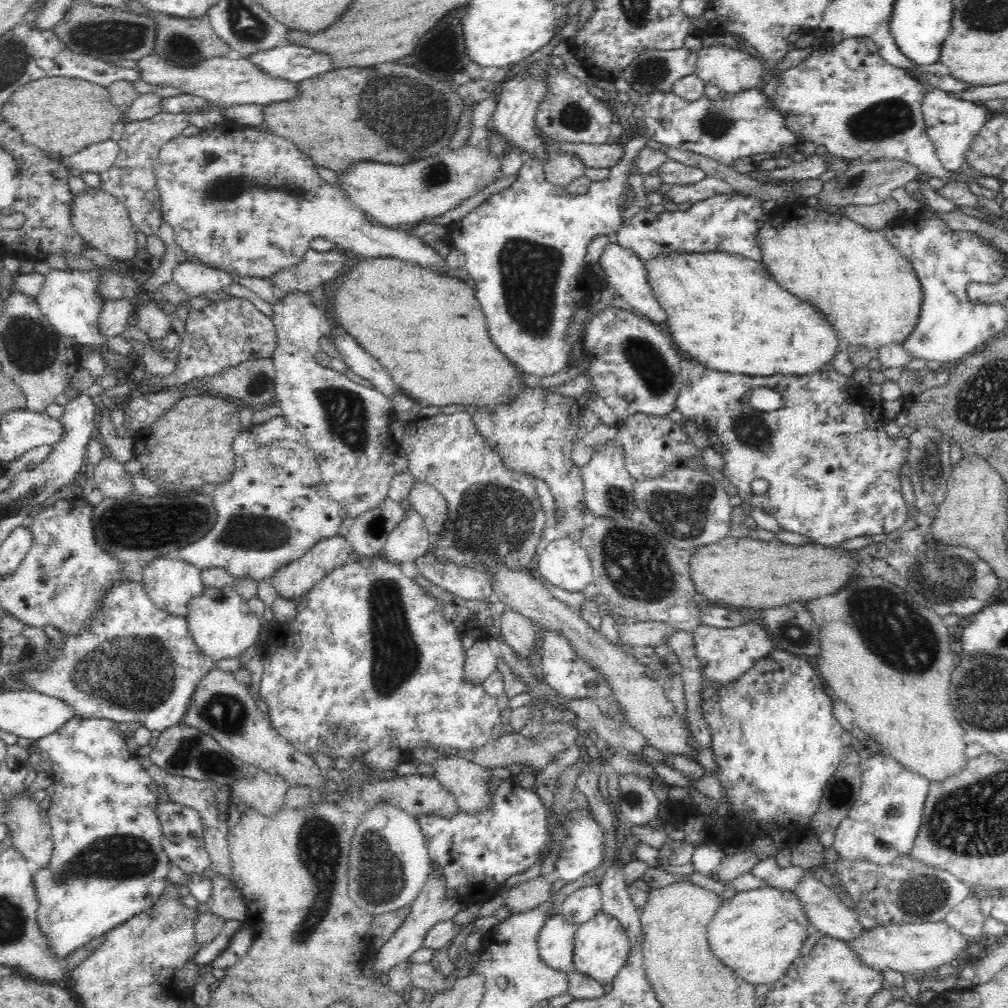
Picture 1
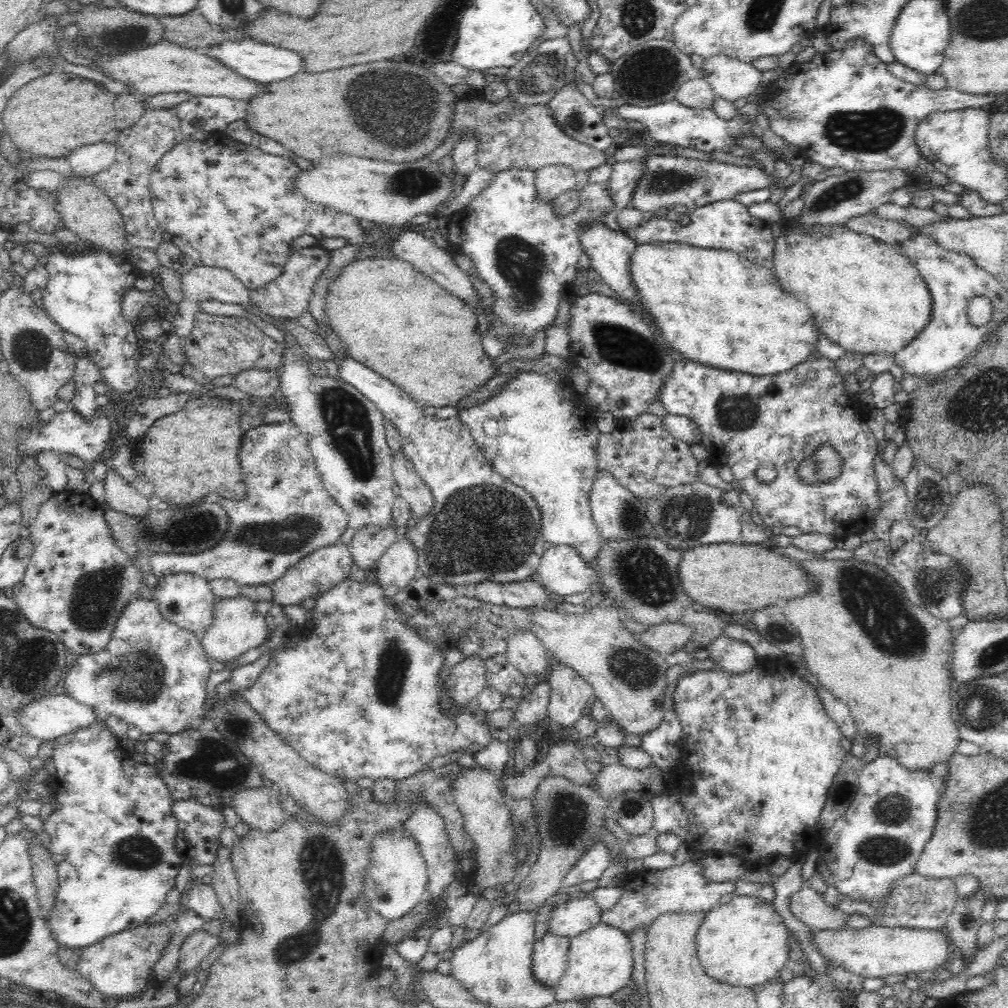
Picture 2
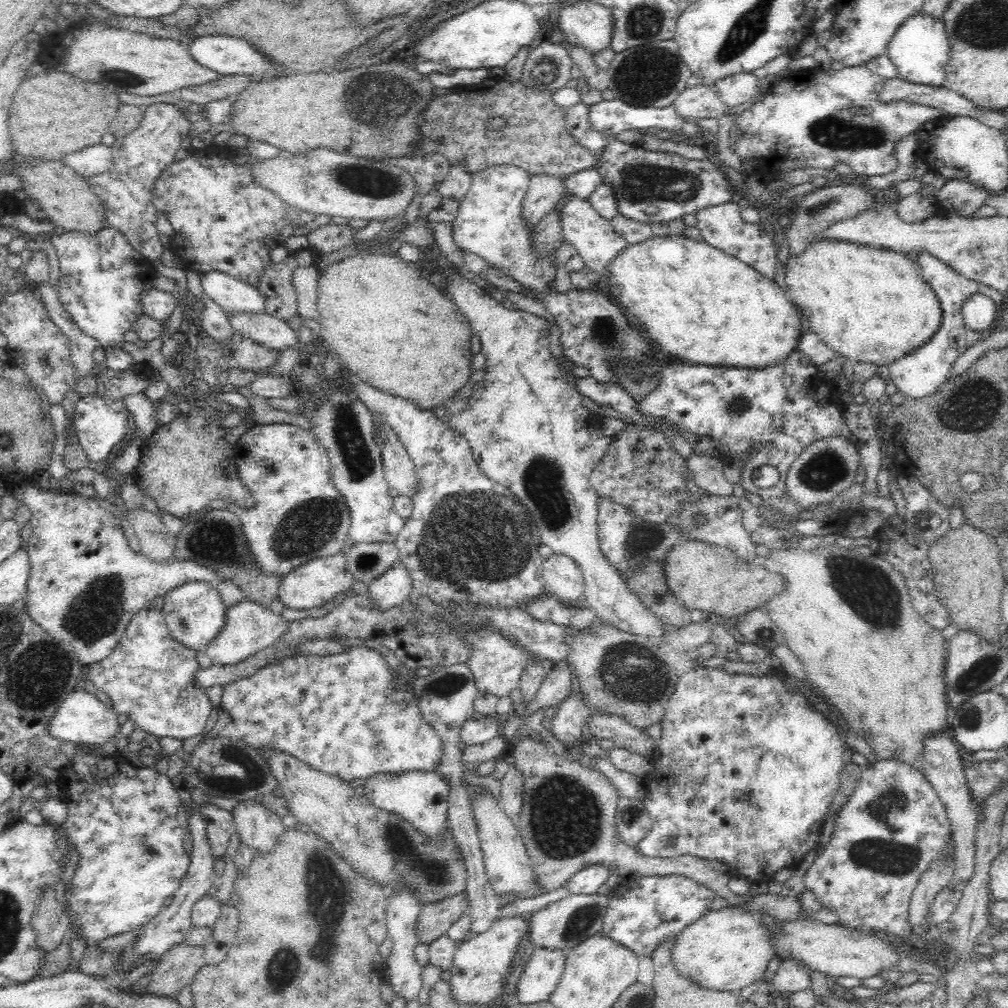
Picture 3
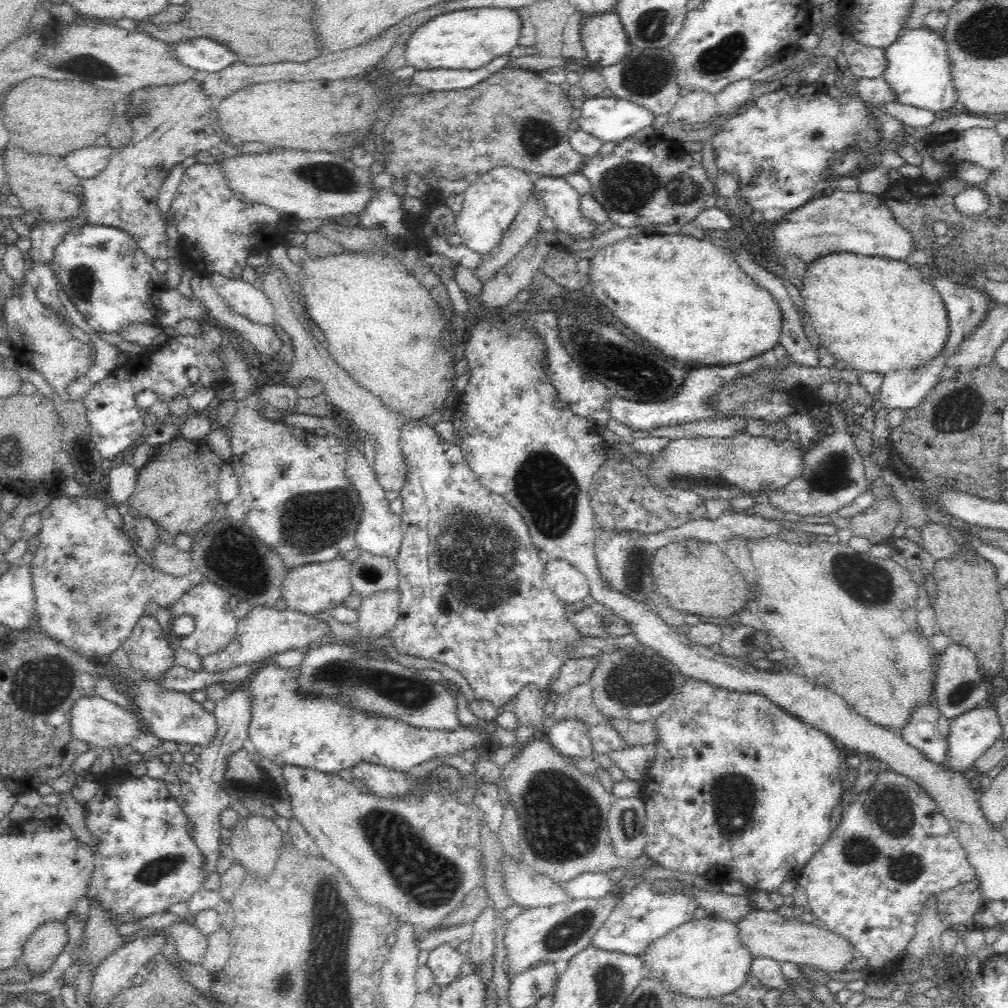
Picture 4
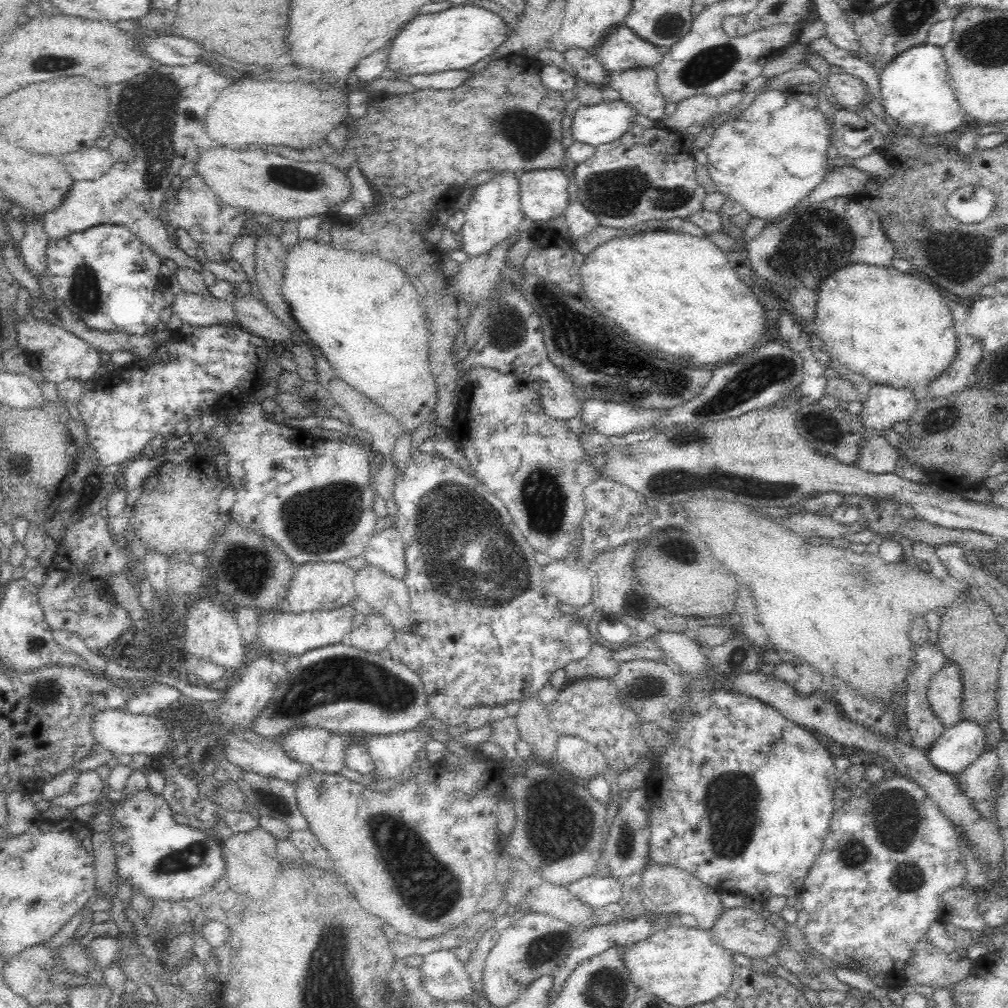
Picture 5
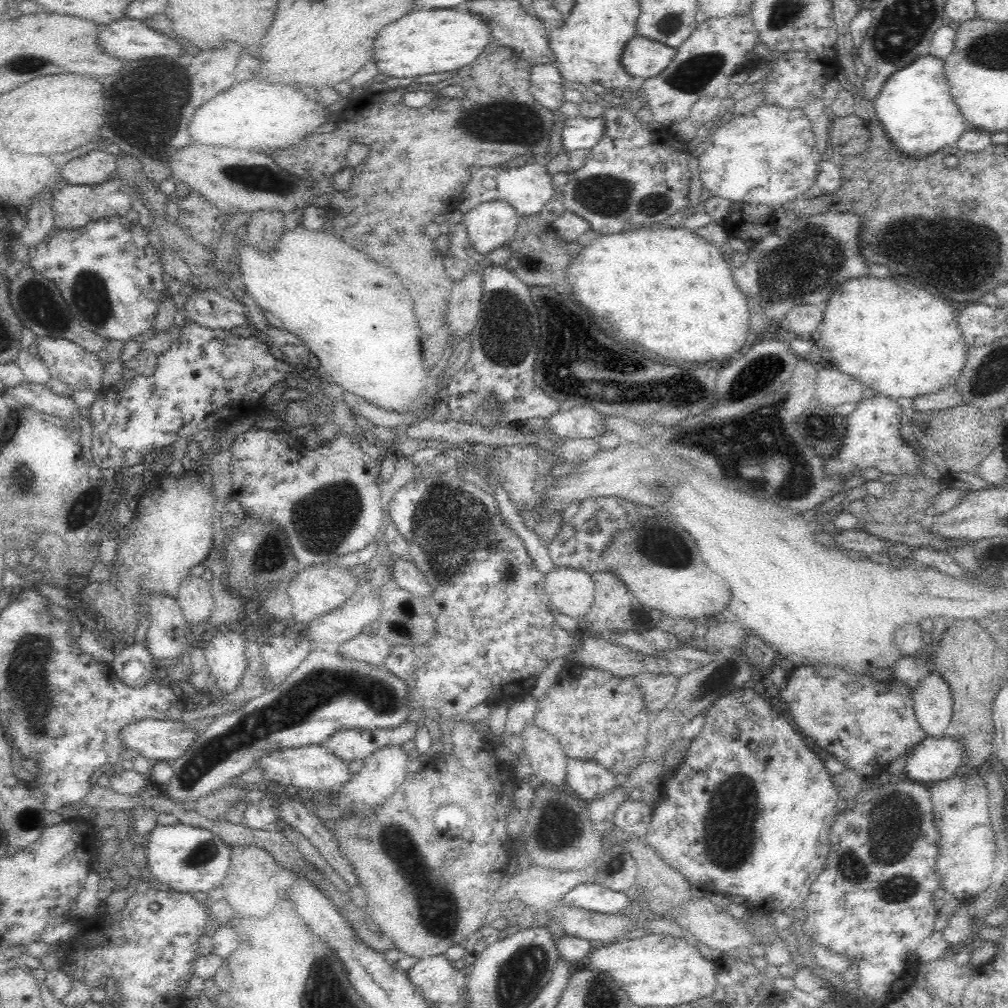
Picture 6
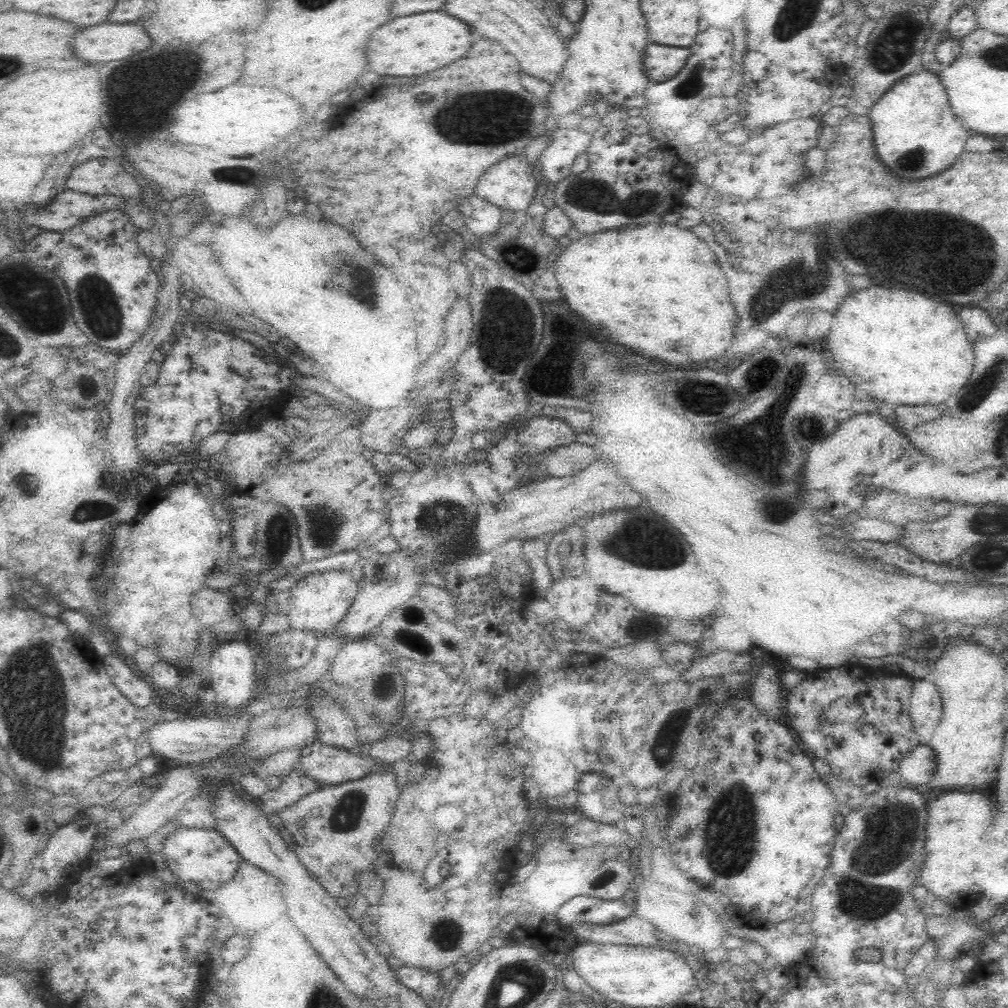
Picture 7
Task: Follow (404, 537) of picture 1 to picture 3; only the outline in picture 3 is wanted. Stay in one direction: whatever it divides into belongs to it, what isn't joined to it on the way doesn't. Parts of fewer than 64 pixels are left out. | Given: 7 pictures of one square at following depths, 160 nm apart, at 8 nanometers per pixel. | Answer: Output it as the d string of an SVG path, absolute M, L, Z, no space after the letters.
M396 562L384 574L366 587L368 599L372 607L380 611L387 611L406 602L412 590L410 573Z

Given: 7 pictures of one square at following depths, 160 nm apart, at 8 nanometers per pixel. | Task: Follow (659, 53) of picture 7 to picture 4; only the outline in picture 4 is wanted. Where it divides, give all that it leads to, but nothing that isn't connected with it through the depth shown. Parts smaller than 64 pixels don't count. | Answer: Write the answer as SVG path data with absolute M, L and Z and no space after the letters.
M614 11L588 17L581 22L579 33L587 58L597 69L616 64L634 50Z

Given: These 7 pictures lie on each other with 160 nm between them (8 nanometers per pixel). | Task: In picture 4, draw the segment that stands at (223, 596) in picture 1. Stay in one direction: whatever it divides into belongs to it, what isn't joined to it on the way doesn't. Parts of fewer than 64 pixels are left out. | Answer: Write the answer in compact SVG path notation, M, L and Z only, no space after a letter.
M263 606L254 607L245 619L237 624L237 633L234 640L224 650L213 655L200 657L203 672L209 674L224 674L238 665L250 665L263 661L272 655L314 646L324 635L330 633L329 622L319 619L315 615L307 615L290 608L276 610Z

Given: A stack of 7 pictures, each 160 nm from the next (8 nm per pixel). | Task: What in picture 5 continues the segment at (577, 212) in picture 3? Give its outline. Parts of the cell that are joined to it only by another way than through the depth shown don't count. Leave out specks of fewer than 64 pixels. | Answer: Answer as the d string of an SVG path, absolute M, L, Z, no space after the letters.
M538 168L514 173L524 217L546 222L565 214L571 179L558 168Z

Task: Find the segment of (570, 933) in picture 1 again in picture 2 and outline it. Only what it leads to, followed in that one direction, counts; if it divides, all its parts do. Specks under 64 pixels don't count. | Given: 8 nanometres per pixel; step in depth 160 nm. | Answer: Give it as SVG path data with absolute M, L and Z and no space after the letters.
M546 933L533 944L532 977L550 989L556 988L567 966L569 940Z

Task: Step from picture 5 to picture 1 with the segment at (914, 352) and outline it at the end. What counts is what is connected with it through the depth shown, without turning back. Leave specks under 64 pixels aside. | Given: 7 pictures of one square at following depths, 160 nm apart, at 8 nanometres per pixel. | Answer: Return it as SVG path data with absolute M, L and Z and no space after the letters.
M811 207L806 218L778 226L766 224L757 237L762 264L774 280L790 294L818 308L844 345L869 349L902 345L916 328L923 299L920 281L911 263L889 244L883 231L870 231L848 218L840 218L838 213L817 212Z

